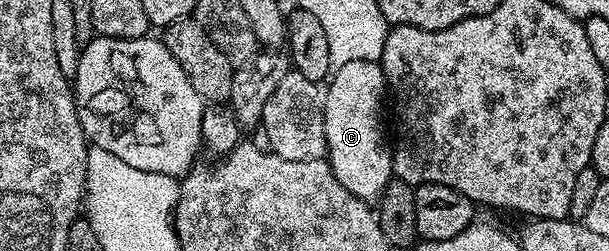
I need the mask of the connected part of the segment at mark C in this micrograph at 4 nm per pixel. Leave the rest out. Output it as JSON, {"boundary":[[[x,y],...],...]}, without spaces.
{"boundary":[[[361,60],[334,68],[325,88],[322,101],[325,159],[336,182],[340,182],[348,194],[367,202],[377,201],[396,172],[386,136],[382,133],[382,99],[385,96],[387,99],[388,85],[381,63]]]}

